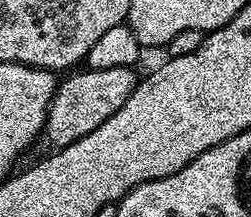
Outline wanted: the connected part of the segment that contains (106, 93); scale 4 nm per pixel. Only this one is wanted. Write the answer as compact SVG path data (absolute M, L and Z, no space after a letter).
M114 68L113 70L75 70L68 80L60 79L55 89L55 96L47 108L47 121L43 124L42 135L58 150L77 142L85 134L97 130L105 118L113 118L121 106L133 94L137 83L135 68Z

